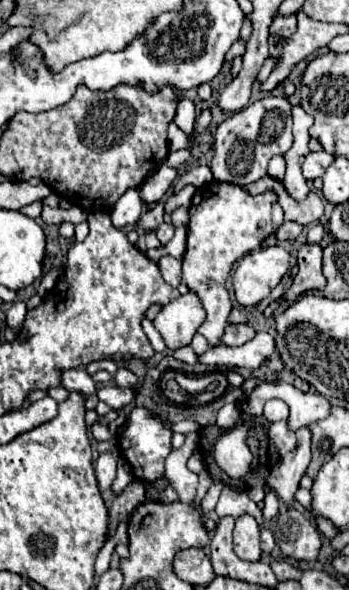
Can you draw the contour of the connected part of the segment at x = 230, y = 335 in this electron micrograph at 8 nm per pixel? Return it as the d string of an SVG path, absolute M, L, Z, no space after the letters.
M240 323L240 325L228 325L226 327L226 333L222 337L222 343L224 345L242 345L244 341L252 339L254 337L254 329L246 323Z

